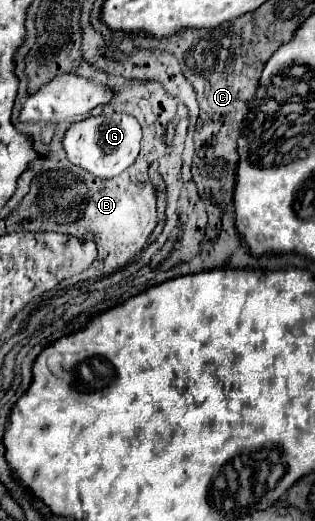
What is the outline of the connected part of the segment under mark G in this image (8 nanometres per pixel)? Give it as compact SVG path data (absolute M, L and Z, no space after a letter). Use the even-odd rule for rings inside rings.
M121 113L95 115L77 121L67 129L63 137L63 151L73 165L89 171L95 177L111 179L121 171L125 171L137 159L139 141L141 141L141 127L135 117Z

